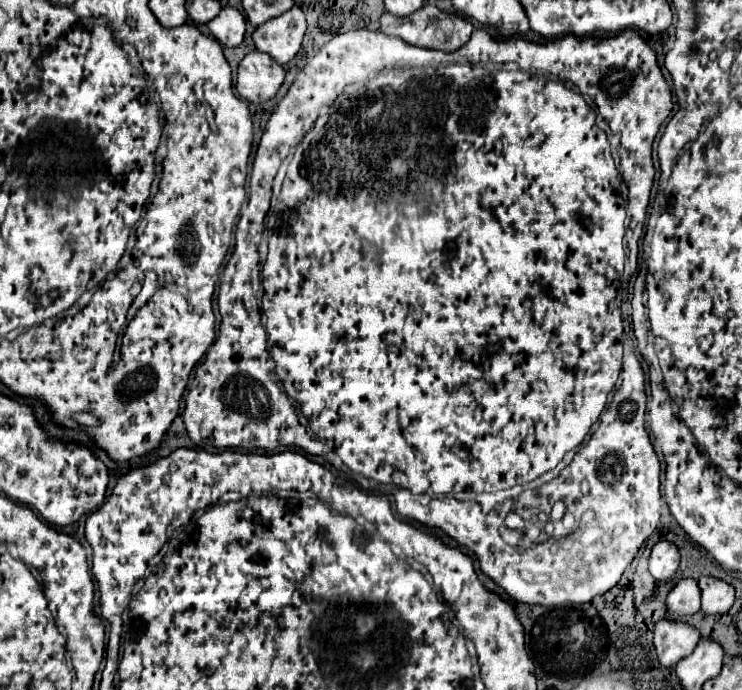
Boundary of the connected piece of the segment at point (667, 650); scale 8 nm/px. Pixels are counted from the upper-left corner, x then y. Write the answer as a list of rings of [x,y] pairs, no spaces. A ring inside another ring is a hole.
[[[662,618],[654,628],[654,646],[662,666],[676,666],[678,660],[692,654],[700,640],[700,632],[680,620]]]

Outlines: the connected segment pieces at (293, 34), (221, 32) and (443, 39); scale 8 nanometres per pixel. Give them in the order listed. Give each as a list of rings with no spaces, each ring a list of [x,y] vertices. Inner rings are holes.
[[[294,6],[292,10],[280,14],[280,18],[272,18],[258,26],[252,38],[260,52],[270,54],[278,64],[286,64],[298,54],[304,40],[304,32],[304,12],[300,6]]]
[[[224,6],[222,12],[208,22],[208,30],[222,46],[238,46],[246,32],[246,20],[240,10]]]
[[[426,4],[418,12],[414,12],[410,16],[404,16],[404,18],[394,16],[390,12],[384,12],[380,22],[382,22],[380,30],[388,36],[398,36],[398,38],[408,40],[410,44],[424,46],[424,48],[438,48],[438,50],[444,50],[444,52],[452,52],[452,50],[458,50],[460,46],[464,46],[464,42],[468,42],[472,30],[474,30],[472,22],[468,22],[460,14],[442,12],[440,8],[436,8],[432,4]]]

